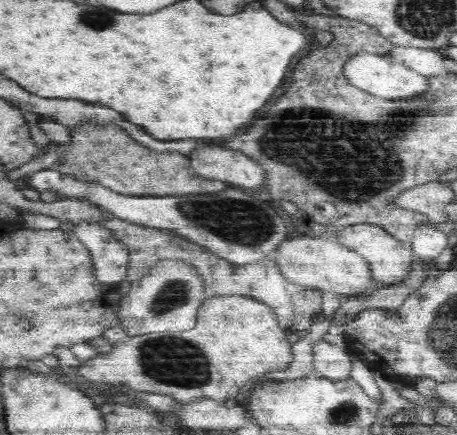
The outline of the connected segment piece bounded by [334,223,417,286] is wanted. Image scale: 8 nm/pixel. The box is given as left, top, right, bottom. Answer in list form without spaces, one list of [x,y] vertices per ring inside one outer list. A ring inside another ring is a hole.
[[[362,223],[344,227],[334,240],[358,253],[368,263],[370,278],[377,285],[397,285],[407,281],[413,271],[413,262],[417,259],[409,242],[402,242],[390,236],[379,226]]]

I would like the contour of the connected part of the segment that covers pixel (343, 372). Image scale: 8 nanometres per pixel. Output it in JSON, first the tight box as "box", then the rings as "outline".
{"box":[312,340,352,380],"outline":[[[324,340],[317,341],[312,349],[313,373],[316,376],[327,376],[332,380],[350,376],[352,358],[347,349]]]}

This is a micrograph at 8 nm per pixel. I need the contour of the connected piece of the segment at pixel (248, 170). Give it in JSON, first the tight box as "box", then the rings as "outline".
{"box":[190,148,265,188],"outline":[[[198,148],[190,154],[190,162],[200,176],[221,180],[228,186],[256,188],[265,184],[264,170],[258,162],[228,148]]]}

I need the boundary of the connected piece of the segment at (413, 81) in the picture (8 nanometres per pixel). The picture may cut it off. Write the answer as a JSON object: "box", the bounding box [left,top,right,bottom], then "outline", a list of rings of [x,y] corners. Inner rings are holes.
{"box":[344,53,430,100],"outline":[[[360,53],[353,59],[350,59],[344,67],[344,72],[348,80],[358,88],[380,96],[380,98],[388,98],[388,100],[404,100],[404,98],[416,98],[424,92],[430,90],[430,81],[428,76],[418,74],[404,63],[396,61],[389,53],[373,55]]]}

